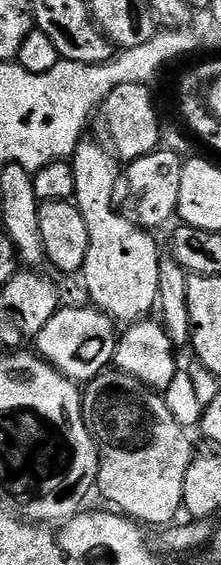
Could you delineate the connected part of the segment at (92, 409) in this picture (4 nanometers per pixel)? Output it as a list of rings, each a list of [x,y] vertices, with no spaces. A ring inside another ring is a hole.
[[[107,369],[83,384],[80,404],[86,429],[90,429],[90,437],[94,437],[100,448],[96,487],[104,494],[104,499],[108,502],[105,504],[149,528],[152,526],[160,529],[171,524],[176,519],[175,515],[181,514],[184,505],[182,485],[186,485],[186,469],[190,469],[194,450],[192,451],[192,439],[188,436],[191,434],[175,420],[174,414],[167,408],[163,394],[153,391],[124,371]]]

